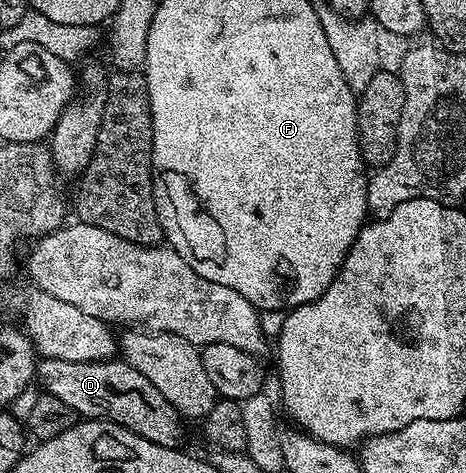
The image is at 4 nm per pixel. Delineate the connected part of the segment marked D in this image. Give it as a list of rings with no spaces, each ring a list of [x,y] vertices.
[[[42,357],[36,370],[36,381],[45,392],[68,403],[68,407],[77,411],[79,418],[105,418],[140,435],[140,439],[148,439],[148,443],[156,443],[156,447],[183,448],[186,429],[182,426],[182,414],[125,359],[68,363],[68,359]]]

